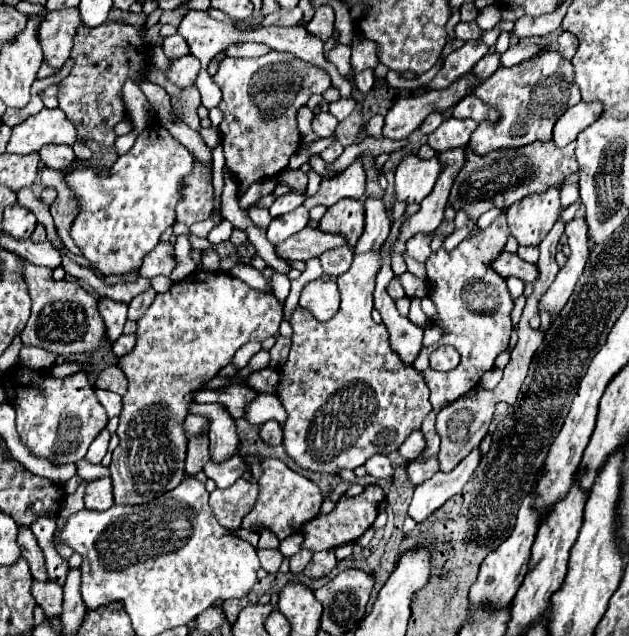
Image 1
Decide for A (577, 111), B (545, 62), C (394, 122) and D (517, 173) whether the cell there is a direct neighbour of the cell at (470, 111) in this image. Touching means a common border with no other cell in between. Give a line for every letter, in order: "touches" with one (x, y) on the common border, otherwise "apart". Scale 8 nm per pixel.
A: apart
B: touches (491, 107)
C: touches (461, 99)
D: apart

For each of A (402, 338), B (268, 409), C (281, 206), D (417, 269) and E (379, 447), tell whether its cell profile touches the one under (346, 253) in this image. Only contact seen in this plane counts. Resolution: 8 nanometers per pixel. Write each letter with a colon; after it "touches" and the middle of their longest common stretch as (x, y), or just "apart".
A: apart
B: apart
C: apart
D: apart
E: touches (349, 267)

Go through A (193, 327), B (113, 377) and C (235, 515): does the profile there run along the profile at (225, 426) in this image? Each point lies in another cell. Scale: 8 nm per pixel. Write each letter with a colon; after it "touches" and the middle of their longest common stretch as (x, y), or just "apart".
A: touches (190, 406)
B: apart
C: apart

